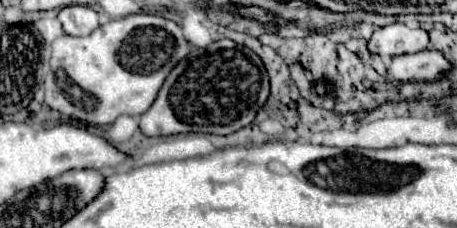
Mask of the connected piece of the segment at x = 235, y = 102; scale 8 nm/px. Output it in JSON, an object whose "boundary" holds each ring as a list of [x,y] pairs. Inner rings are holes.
{"boundary":[[[197,47],[167,75],[155,103],[139,117],[139,127],[149,137],[177,133],[229,135],[247,127],[269,97],[269,77],[263,61],[247,47]]]}

